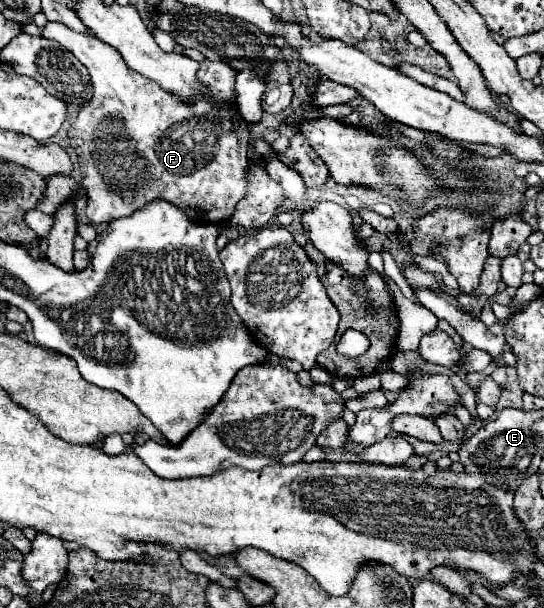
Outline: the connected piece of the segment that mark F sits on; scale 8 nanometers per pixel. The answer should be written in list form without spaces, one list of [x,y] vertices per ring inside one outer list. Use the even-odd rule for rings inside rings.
[[[47,23],[43,27],[43,37],[59,41],[69,49],[87,69],[93,81],[93,99],[89,105],[81,107],[77,119],[69,127],[69,143],[79,157],[83,169],[83,185],[87,187],[87,217],[93,225],[111,223],[113,219],[127,217],[141,209],[145,203],[163,197],[183,209],[189,217],[203,223],[227,221],[237,201],[247,189],[247,147],[249,129],[233,129],[229,125],[229,113],[221,113],[209,97],[197,101],[181,101],[173,93],[163,91],[155,81],[149,81],[141,73],[129,69],[119,53],[101,43],[95,35],[77,33],[63,23]],[[111,121],[121,121],[121,131],[111,131]]]

